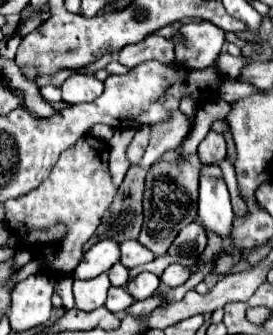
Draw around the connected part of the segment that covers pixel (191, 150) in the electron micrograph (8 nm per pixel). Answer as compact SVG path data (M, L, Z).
M198 110L196 128L188 134L188 138L182 142L186 162L184 164L154 164L146 176L146 190L144 190L144 226L140 232L140 242L154 252L154 256L164 256L178 236L180 228L194 222L198 218L198 178L202 162L196 156L196 148L200 140L208 134L210 126L202 126L202 110Z

